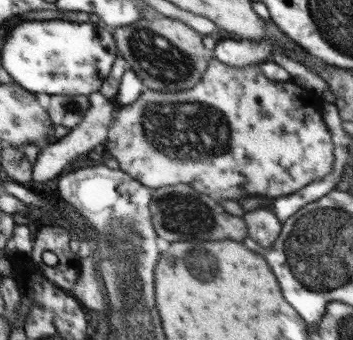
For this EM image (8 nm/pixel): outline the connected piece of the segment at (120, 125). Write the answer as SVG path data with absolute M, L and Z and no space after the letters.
M213 58L209 61L204 75L194 87L184 91L168 93L147 89L140 94L140 97L133 104L122 106L117 113L117 119L109 127L107 139L104 141L104 148L107 156L111 156L118 161L121 171L137 179L141 185L150 188L152 191L162 187L187 184L194 190L210 196L218 203L223 199L236 200L238 202L238 200L247 196L259 197L264 195L270 198L280 198L294 194L296 191L310 185L310 183L320 181L320 179L324 179L324 177L332 174L335 145L332 134L321 114L323 104L324 100L322 97L300 85L297 81L292 79L270 81L263 74L258 63L251 63L246 67L230 67Z

